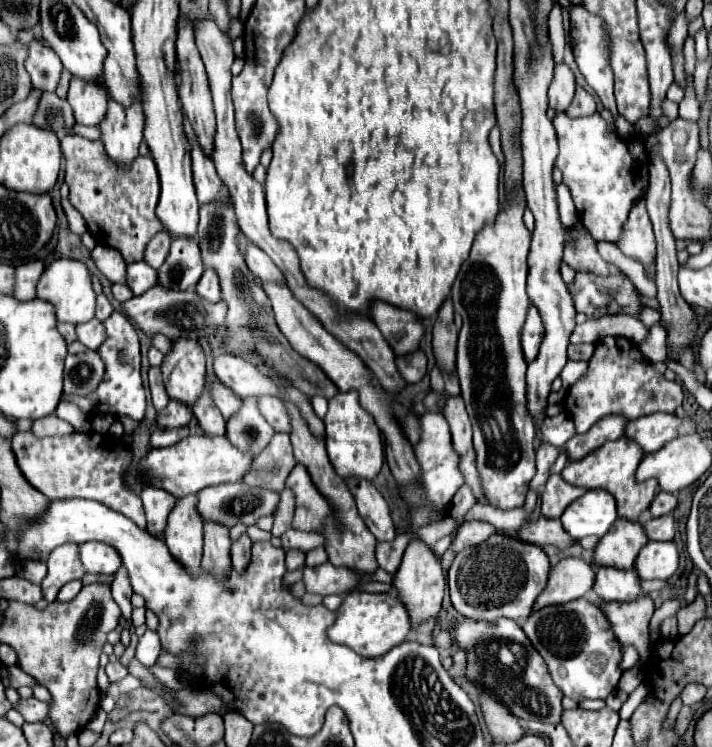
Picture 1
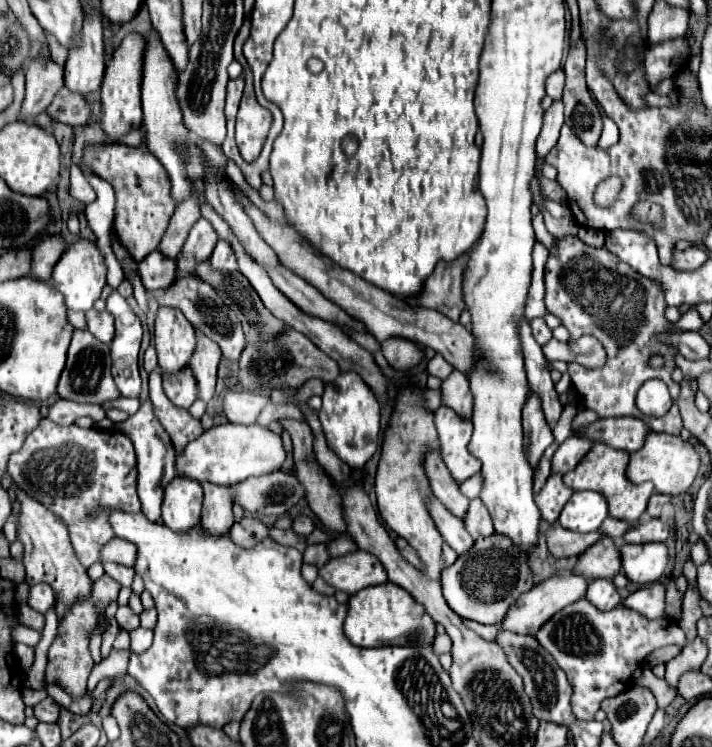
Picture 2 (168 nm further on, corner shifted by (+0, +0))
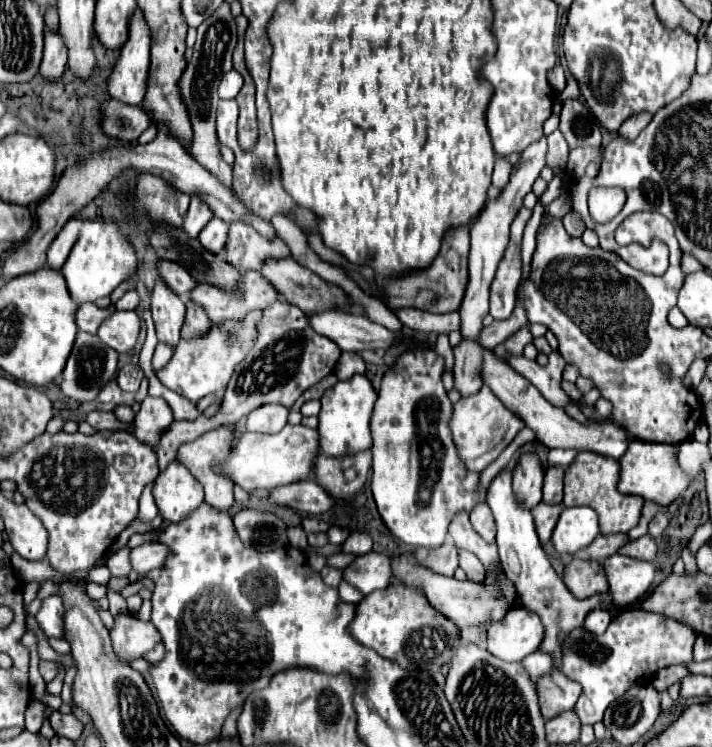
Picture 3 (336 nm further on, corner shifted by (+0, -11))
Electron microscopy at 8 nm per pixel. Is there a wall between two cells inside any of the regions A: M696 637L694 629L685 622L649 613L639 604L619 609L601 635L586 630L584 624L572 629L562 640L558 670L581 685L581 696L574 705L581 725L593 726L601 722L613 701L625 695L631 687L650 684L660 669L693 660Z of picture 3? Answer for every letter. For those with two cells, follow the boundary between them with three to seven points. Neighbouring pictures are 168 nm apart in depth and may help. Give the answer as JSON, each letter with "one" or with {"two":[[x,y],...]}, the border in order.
{"A":"one"}

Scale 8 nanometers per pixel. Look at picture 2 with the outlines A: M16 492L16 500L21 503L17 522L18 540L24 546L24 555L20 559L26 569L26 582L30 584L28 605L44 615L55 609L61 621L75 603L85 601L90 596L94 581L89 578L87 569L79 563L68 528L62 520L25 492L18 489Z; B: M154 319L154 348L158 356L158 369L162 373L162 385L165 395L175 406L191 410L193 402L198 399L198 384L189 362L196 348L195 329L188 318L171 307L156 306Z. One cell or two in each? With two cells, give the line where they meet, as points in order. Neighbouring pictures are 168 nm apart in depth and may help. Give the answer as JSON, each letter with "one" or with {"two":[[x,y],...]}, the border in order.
{"A":{"two":[[30,585],[39,582],[46,583],[54,592],[54,608]]},"B":{"two":[[188,365],[175,371],[161,372]]}}

